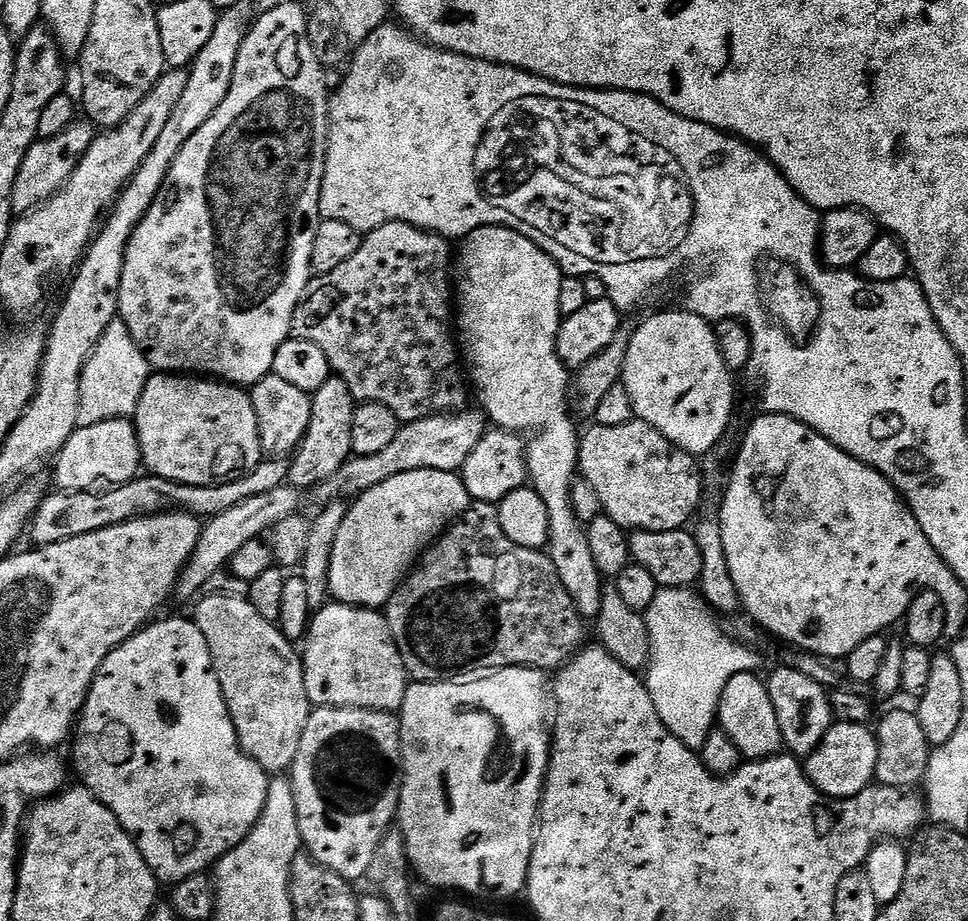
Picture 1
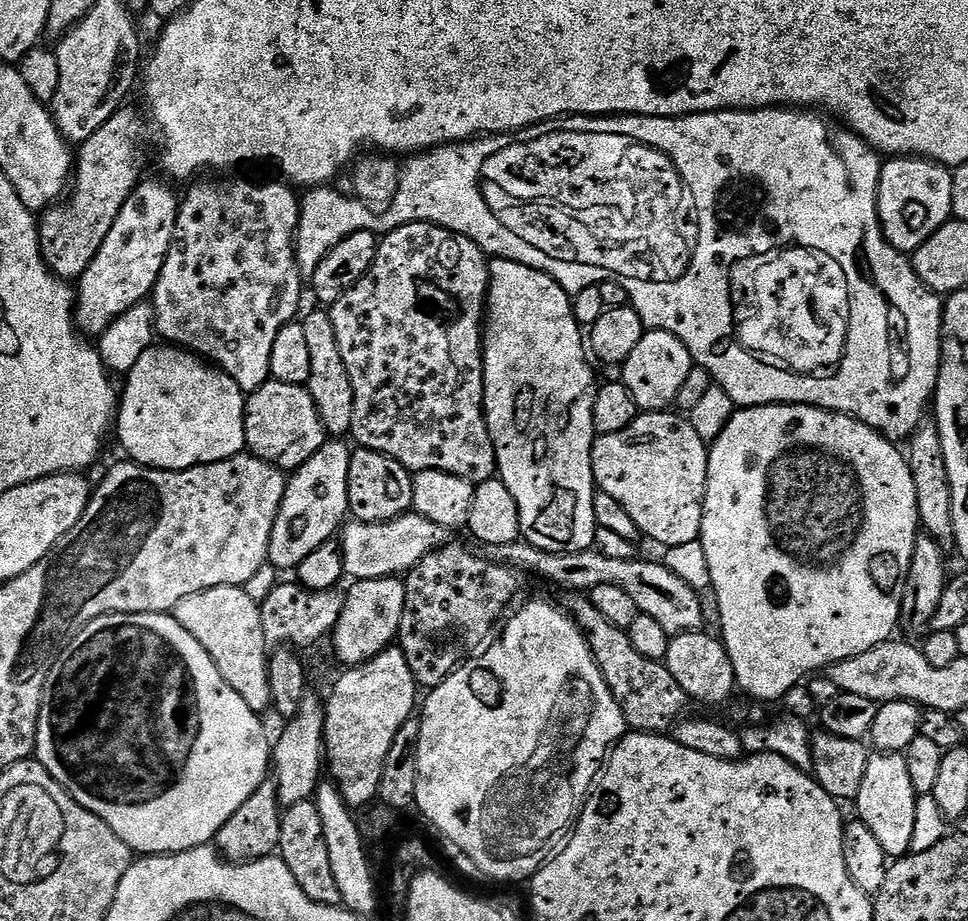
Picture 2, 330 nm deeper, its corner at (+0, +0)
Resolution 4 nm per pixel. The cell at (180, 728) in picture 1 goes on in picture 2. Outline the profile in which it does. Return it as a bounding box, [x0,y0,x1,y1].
[34,612,270,856]

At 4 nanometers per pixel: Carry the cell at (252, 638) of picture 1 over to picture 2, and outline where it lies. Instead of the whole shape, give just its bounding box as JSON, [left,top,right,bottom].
[174,586,273,714]

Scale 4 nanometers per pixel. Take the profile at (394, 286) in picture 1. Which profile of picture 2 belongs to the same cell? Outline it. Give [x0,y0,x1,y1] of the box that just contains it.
[330,224,497,482]

